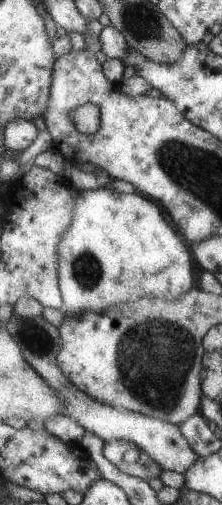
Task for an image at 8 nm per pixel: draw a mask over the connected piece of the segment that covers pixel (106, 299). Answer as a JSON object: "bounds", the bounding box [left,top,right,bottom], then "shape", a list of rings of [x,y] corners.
{"bounds":[59,186,199,315],"shape":[[[107,186],[78,192],[74,202],[73,222],[59,246],[59,283],[65,300],[66,314],[80,315],[88,311],[102,314],[112,307],[146,297],[177,301],[194,287],[198,288],[199,270],[192,248],[182,234],[178,234],[164,218],[165,212],[160,210],[158,202],[150,202],[138,191],[130,194],[119,193]]]}

